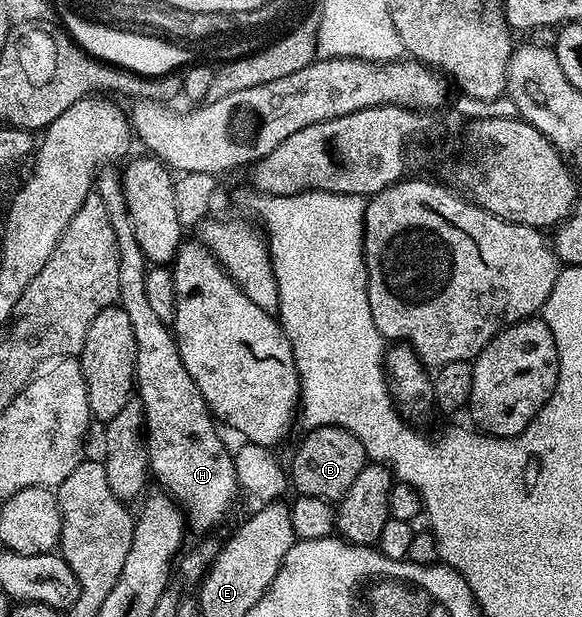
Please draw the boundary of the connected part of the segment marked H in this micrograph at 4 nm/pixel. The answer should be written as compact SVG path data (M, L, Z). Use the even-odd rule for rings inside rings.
M119 204L108 207L107 213L109 214L109 222L113 226L113 234L117 238L117 250L119 251L119 265L117 266L117 282L119 283L119 298L117 301L118 307L125 310L125 314L129 314L129 323L133 325L133 342L135 343L135 388L137 389L137 398L143 404L143 422L145 425L145 435L147 438L147 462L149 465L150 475L153 480L160 484L162 491L166 495L170 496L180 508L183 509L183 514L188 525L191 524L195 528L200 528L201 531L207 532L214 524L219 524L227 516L227 511L231 508L231 503L235 500L235 495L241 492L238 476L235 473L234 460L232 449L227 449L223 445L223 440L219 437L219 432L216 421L213 419L210 408L207 407L205 398L201 394L201 390L197 390L197 386L193 382L193 378L189 374L189 370L185 370L185 362L181 362L181 354L179 353L179 347L175 344L175 338L172 329L169 327L168 321L157 318L157 313L151 309L149 298L145 295L145 278L149 271L149 265L146 256L144 256L141 246L137 242L137 234L133 230L133 222L131 221L131 215L126 205ZM175 440L207 440L203 444L203 448L171 448L175 444Z

